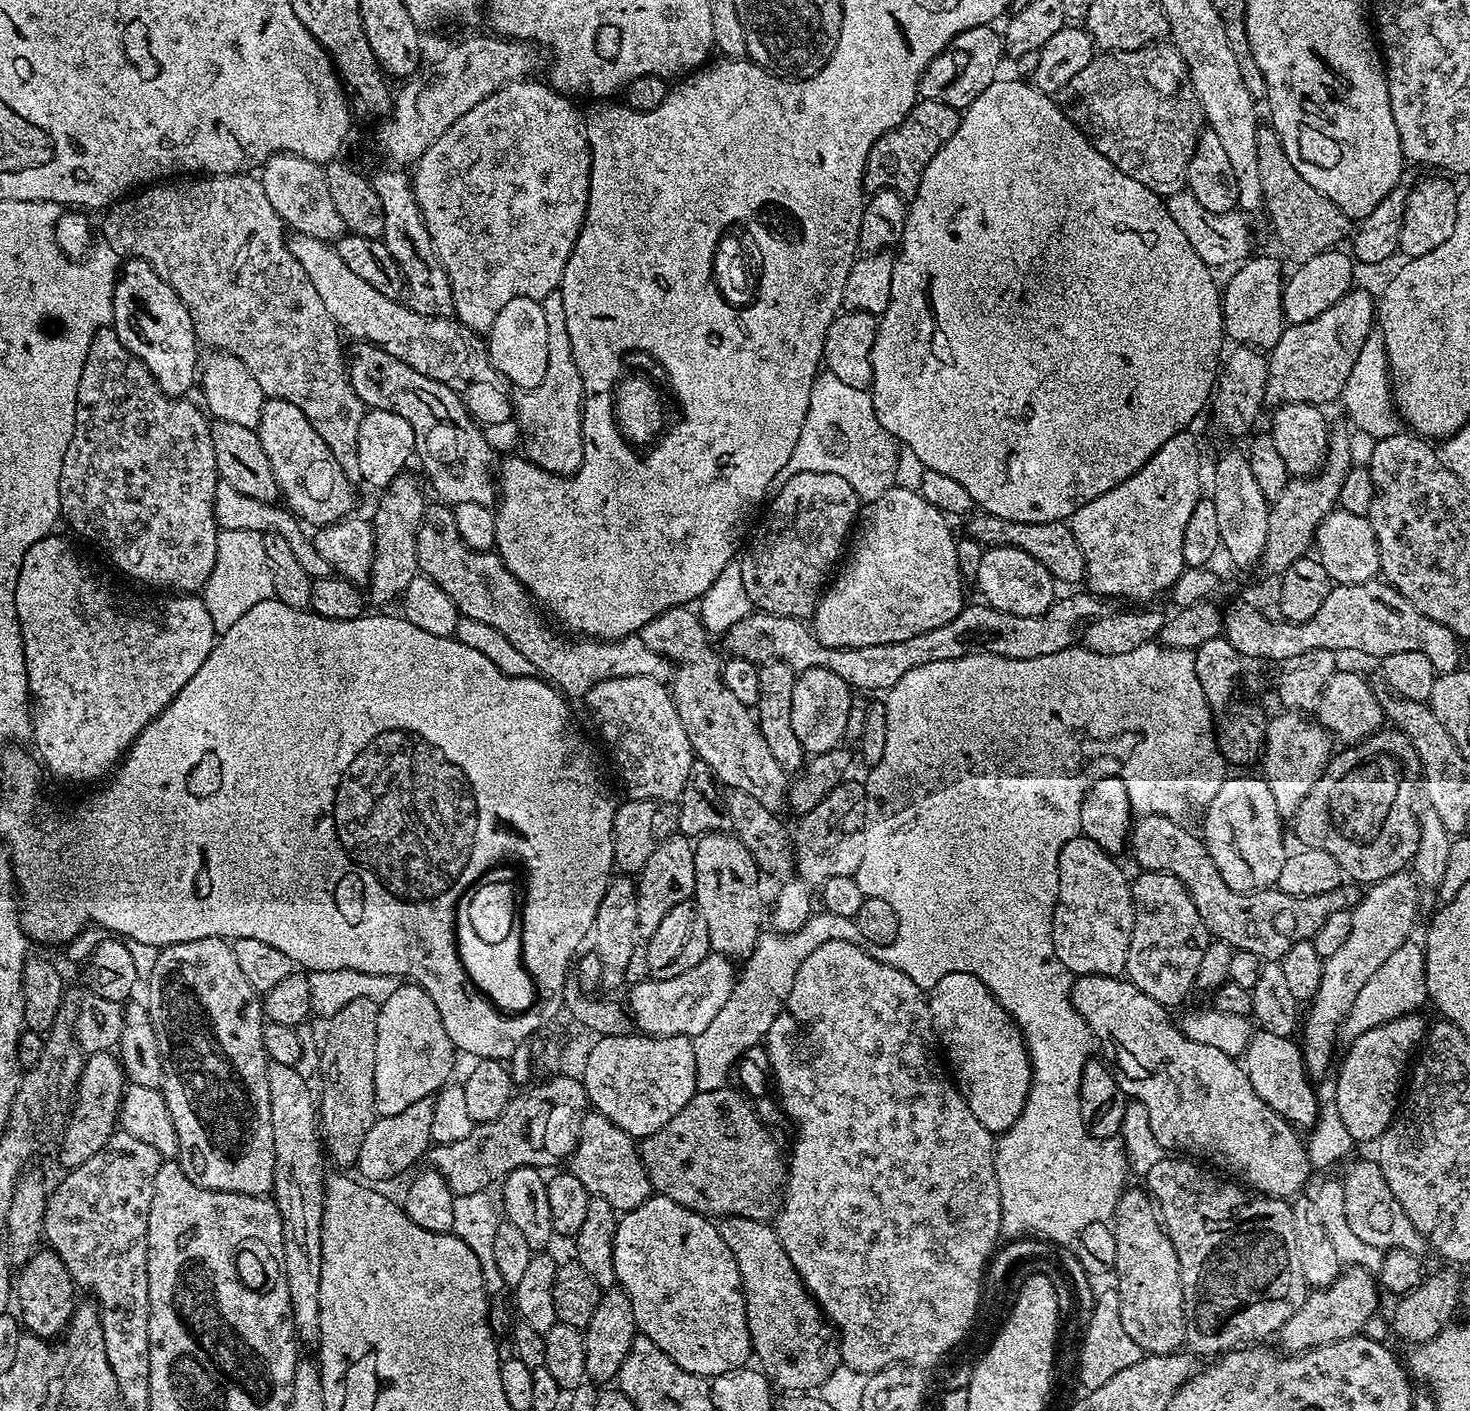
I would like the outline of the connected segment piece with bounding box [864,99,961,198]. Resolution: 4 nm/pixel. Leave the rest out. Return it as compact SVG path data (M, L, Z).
M917 99L916 104L874 146L870 146L868 161L864 167L864 186L869 193L881 192L883 188L891 192L897 192L899 196L911 198L918 190L920 175L926 170L930 158L938 154L938 150L958 130L961 113L955 108L946 106L942 102Z

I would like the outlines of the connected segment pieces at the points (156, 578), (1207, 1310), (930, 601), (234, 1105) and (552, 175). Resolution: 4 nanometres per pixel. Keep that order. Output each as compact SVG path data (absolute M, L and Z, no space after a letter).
M100 328L94 334L94 342L90 342L90 350L86 354L86 362L82 366L82 378L78 382L78 398L76 399L76 425L74 438L70 438L70 446L66 446L66 458L62 458L62 474L60 475L60 515L63 523L68 523L78 535L92 544L97 544L108 555L108 560L120 572L125 572L132 580L140 584L149 584L152 590L167 590L172 594L196 594L203 589L215 564L215 542L218 529L214 514L214 498L218 477L214 462L214 446L210 442L210 420L199 407L191 404L191 399L168 396L154 382L154 378L111 328Z
M1165 1158L1157 1162L1148 1172L1146 1188L1160 1213L1160 1222L1174 1246L1174 1254L1178 1254L1187 1347L1201 1357L1216 1358L1267 1341L1264 1340L1267 1336L1275 1337L1284 1323L1294 1318L1310 1291L1298 1258L1291 1203L1284 1198L1253 1194L1188 1158Z
M894 486L882 494L882 498L867 501L858 513L854 531L850 536L850 543L846 548L846 555L839 565L838 571L831 577L830 583L825 587L820 601L816 604L816 613L810 617L810 627L815 632L818 642L827 648L857 648L858 646L882 646L882 642L903 642L905 638L914 638L914 634L926 634L926 630L935 630L937 626L946 626L954 617L966 607L964 600L965 573L958 566L958 552L956 550L957 537L952 536L949 517L940 512L930 502L920 497L919 491Z
M198 938L194 942L178 942L168 948L161 948L157 954L157 962L153 973L146 981L148 997L146 1003L150 1022L154 1026L154 1034L158 1038L158 1050L162 1058L164 1080L159 1089L164 1094L166 1110L170 1110L170 1118L174 1122L174 1134L178 1134L178 1163L180 1168L194 1182L203 1188L219 1192L241 1192L251 1196L268 1196L274 1182L274 1126L270 1126L270 1086L266 1082L266 1070L270 1063L268 1052L264 1049L264 1026L266 1017L262 1007L261 993L246 982L238 961L234 958L231 943L218 938Z
M525 78L504 84L497 92L490 94L490 98L482 98L482 102L474 106L474 110L466 110L466 114L462 114L462 118L458 118L458 122L454 122L454 126L450 126L450 130L446 130L446 134L438 138L438 142L431 144L414 165L416 173L413 171L410 179L416 205L432 240L432 248L448 275L452 287L452 310L455 319L465 324L471 332L487 333L502 306L512 298L521 296L540 302L551 291L559 289L566 270L566 262L574 250L586 218L592 165L588 140L584 137L582 116L579 111L576 113L576 108L572 104L575 103L569 97L555 92L547 83L539 84L536 78Z

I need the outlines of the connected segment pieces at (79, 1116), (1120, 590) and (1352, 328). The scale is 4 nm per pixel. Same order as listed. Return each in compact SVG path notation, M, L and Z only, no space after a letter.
M94 1052L84 1057L82 1074L76 1083L75 1103L70 1109L67 1124L58 1137L60 1160L65 1169L82 1166L106 1146L106 1142L117 1131L120 1115L120 1102L124 1098L126 1077L120 1064L119 1055L112 1052Z
M1185 430L1174 434L1130 478L1126 478L1114 490L1106 490L1098 498L1086 502L1070 518L1070 527L1084 559L1084 580L1087 591L1093 596L1112 600L1133 600L1133 605L1144 606L1147 600L1160 596L1171 589L1174 581L1184 573L1182 537L1186 522L1194 506L1202 499L1200 492L1200 448Z
M1349 290L1338 298L1329 309L1322 311L1317 317L1301 324L1289 323L1284 328L1278 342L1267 353L1268 381L1266 382L1265 401L1269 405L1282 404L1315 404L1325 406L1331 400L1339 401L1344 394L1344 387L1350 378L1350 370L1354 370L1354 362L1358 362L1358 354L1362 354L1362 346L1366 338L1374 331L1374 321L1378 316L1378 304L1368 292Z

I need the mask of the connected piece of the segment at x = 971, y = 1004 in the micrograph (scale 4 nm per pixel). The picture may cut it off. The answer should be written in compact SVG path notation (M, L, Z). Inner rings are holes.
M946 974L946 978L927 993L934 1035L942 1045L945 1057L952 1059L956 1067L954 1083L964 1096L966 1106L970 1106L970 1114L986 1126L994 1134L1010 1130L1014 1122L1018 1122L1018 1114L1022 1114L1022 1106L1028 1097L1032 1081L1032 1063L1028 1057L1028 1048L1024 1045L1024 1036L1012 1015L998 1003L994 994L974 974Z

